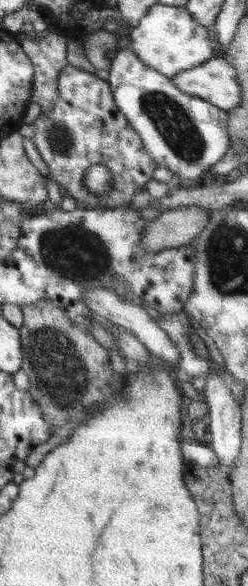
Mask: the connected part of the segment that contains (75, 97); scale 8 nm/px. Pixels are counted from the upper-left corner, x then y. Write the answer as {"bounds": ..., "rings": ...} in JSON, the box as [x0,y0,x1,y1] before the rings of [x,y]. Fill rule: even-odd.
{"bounds":[28,64,157,209],"rings":[[[68,64],[59,74],[57,89],[59,100],[53,104],[51,112],[41,112],[31,122],[33,130],[28,137],[53,178],[76,199],[77,209],[127,208],[132,204],[134,193],[146,189],[157,166],[146,154],[139,136],[129,127],[129,120],[117,108],[108,82]],[[97,164],[107,164],[114,181],[113,190],[104,196],[90,194],[83,186],[84,175]]]}

